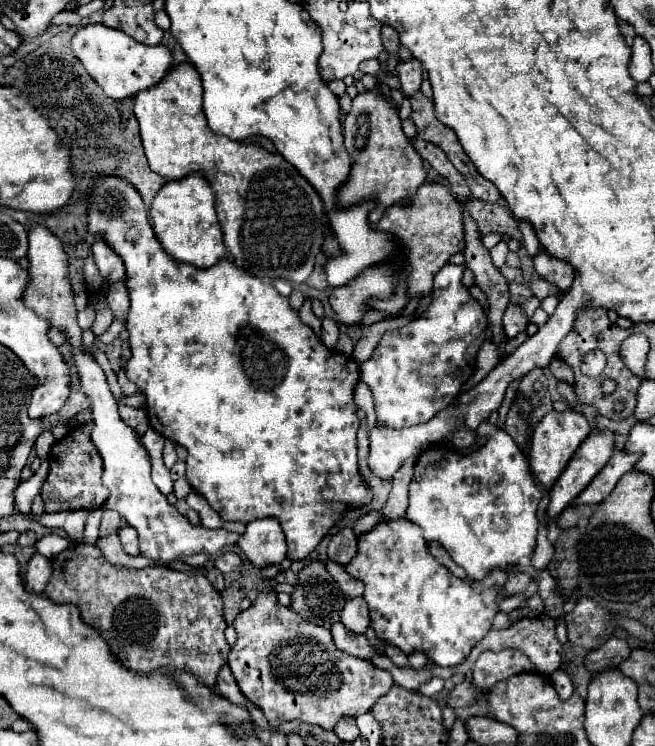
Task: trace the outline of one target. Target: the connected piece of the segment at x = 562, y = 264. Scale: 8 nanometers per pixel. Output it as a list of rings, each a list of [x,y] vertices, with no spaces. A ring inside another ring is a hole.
[[[539,248],[537,256],[533,258],[533,266],[537,270],[537,274],[553,284],[557,284],[561,290],[567,290],[573,284],[573,268],[569,262],[553,258],[547,254],[547,250]]]

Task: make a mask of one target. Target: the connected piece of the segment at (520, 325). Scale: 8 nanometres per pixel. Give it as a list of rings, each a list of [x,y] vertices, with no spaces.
[[[509,304],[507,310],[505,310],[505,316],[503,316],[503,328],[505,328],[505,334],[509,338],[513,338],[515,334],[523,332],[529,324],[529,318],[527,314],[523,312],[523,308],[519,304]]]

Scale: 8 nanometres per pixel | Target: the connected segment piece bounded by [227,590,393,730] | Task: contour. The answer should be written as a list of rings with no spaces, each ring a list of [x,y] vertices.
[[[259,590],[257,598],[251,606],[233,622],[237,630],[237,644],[229,652],[229,668],[237,680],[237,686],[255,706],[259,706],[271,726],[279,726],[289,720],[303,720],[309,724],[323,726],[333,730],[339,718],[343,716],[359,716],[369,712],[375,700],[389,692],[393,686],[393,676],[389,670],[381,670],[373,666],[369,660],[353,658],[349,654],[341,654],[331,640],[331,632],[323,626],[313,626],[305,622],[291,608],[281,606],[277,602],[277,594],[273,590]]]

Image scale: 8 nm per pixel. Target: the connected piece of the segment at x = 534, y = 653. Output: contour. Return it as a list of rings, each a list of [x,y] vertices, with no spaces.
[[[549,616],[519,618],[515,624],[511,624],[505,630],[489,630],[489,634],[471,650],[471,654],[467,656],[465,664],[473,664],[483,650],[505,650],[505,648],[517,648],[517,650],[521,650],[525,656],[529,656],[529,660],[535,664],[535,668],[541,670],[543,674],[551,674],[553,670],[559,668],[561,644],[559,644],[559,640],[555,636],[555,622]]]

